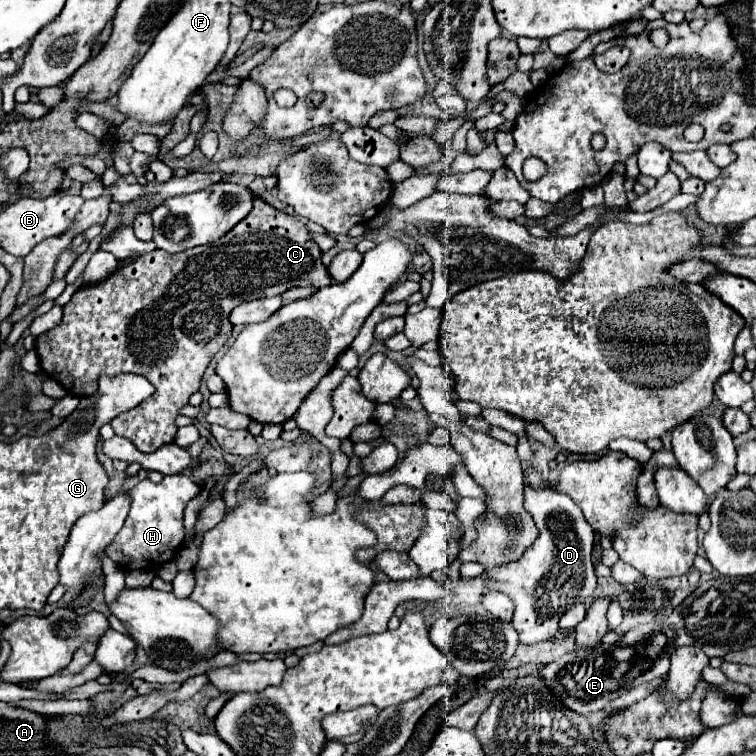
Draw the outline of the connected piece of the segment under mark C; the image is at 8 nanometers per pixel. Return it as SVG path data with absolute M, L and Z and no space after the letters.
M257 197L251 215L247 215L243 223L235 225L223 239L175 255L167 255L159 249L143 253L135 261L121 265L103 283L77 291L63 307L63 321L55 329L39 335L35 347L41 369L45 369L51 379L61 383L67 393L77 397L93 395L99 389L99 379L103 375L115 377L119 373L135 373L145 377L155 387L155 393L137 407L117 415L111 421L111 427L117 435L131 439L139 451L153 453L161 445L175 441L175 419L189 403L191 393L199 389L209 361L231 337L233 325L229 315L237 305L251 299L281 295L293 287L313 285L321 289L331 283L333 281L327 273L327 267L321 263L321 249L313 241L309 227L297 217L279 211L265 201L259 201Z

